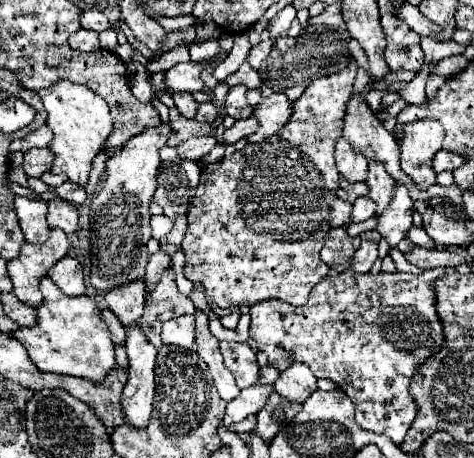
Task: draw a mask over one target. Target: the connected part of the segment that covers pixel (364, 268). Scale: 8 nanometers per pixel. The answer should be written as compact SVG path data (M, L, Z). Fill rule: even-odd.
M361 242L361 246L357 248L357 252L351 258L351 268L355 274L365 274L371 270L375 260L377 260L377 244Z

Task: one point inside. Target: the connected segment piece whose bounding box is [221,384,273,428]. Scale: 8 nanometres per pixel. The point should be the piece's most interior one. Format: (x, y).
(250, 400)

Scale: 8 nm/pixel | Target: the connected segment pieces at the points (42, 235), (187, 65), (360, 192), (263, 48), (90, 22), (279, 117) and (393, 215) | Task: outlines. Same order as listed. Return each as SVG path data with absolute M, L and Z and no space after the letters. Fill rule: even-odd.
M15 196L15 214L19 220L19 228L27 242L41 244L49 238L47 226L47 202L41 198L23 198Z
M181 62L177 66L173 66L169 72L165 72L165 84L169 86L169 92L179 92L179 90L187 90L187 92L197 92L203 88L203 80L201 80L201 70L207 66L209 62Z
M339 178L337 198L347 200L347 202L355 202L359 196L365 196L365 194L367 194L367 186L365 186L365 182L351 184L351 182L345 182L345 178Z
M261 40L257 46L251 48L251 52L249 52L249 56L247 56L247 62L251 64L251 68L257 68L257 66L269 56L269 52L271 52L271 48L273 48L273 42L275 42L275 40Z
M85 8L81 14L81 28L85 30L95 30L95 32L103 32L109 28L109 20L101 10L95 8Z
M271 94L267 98L261 100L259 106L255 106L255 118L259 122L257 132L253 132L249 136L249 142L265 142L267 138L271 138L273 134L277 134L277 130L281 126L285 126L285 122L289 120L291 114L291 100L285 94Z
M395 184L395 198L387 206L387 210L377 218L377 232L387 240L391 248L395 248L413 226L411 220L411 198L405 186Z

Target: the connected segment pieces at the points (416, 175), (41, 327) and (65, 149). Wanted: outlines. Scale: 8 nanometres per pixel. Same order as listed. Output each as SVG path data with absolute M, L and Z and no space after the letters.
M423 118L403 128L401 168L419 190L436 184L437 174L431 168L433 156L441 150L445 130L437 120Z
M47 276L41 278L41 292L43 302L35 308L35 326L17 326L13 330L13 336L25 346L29 360L41 372L69 374L101 382L115 366L115 346L111 342L107 326L101 322L101 312L95 306L93 298L85 294L67 296Z
M59 80L57 84L43 88L39 92L45 110L47 110L47 124L53 130L55 138L49 148L55 154L55 162L51 166L53 174L67 174L67 178L77 186L87 186L89 170L93 158L105 150L107 138L113 132L113 120L107 102L97 96L93 90L73 84L69 80Z

